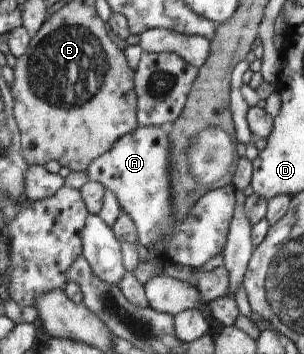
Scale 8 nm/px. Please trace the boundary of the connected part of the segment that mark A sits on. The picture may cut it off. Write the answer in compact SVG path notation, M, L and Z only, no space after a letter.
M139 125L134 131L116 141L106 154L99 155L87 167L86 173L90 181L101 183L106 190L114 192L120 207L132 218L137 229L137 239L144 247L150 250L158 248L168 264L202 268L209 259L223 253L227 235L230 233L231 219L234 217L236 189L232 184L228 184L228 187L209 191L178 224L175 221L175 205L171 203L171 139L167 133L167 126Z

